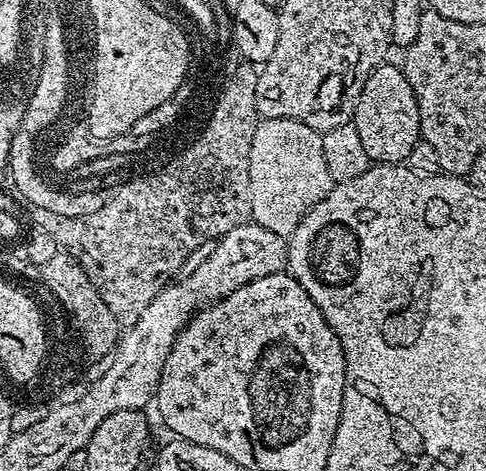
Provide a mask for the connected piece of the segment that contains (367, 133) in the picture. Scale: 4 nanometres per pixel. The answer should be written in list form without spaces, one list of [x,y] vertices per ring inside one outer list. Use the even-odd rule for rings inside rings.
[[[383,62],[367,74],[354,102],[352,123],[370,161],[402,164],[412,154],[412,146],[420,142],[420,114],[412,86],[397,63]]]

